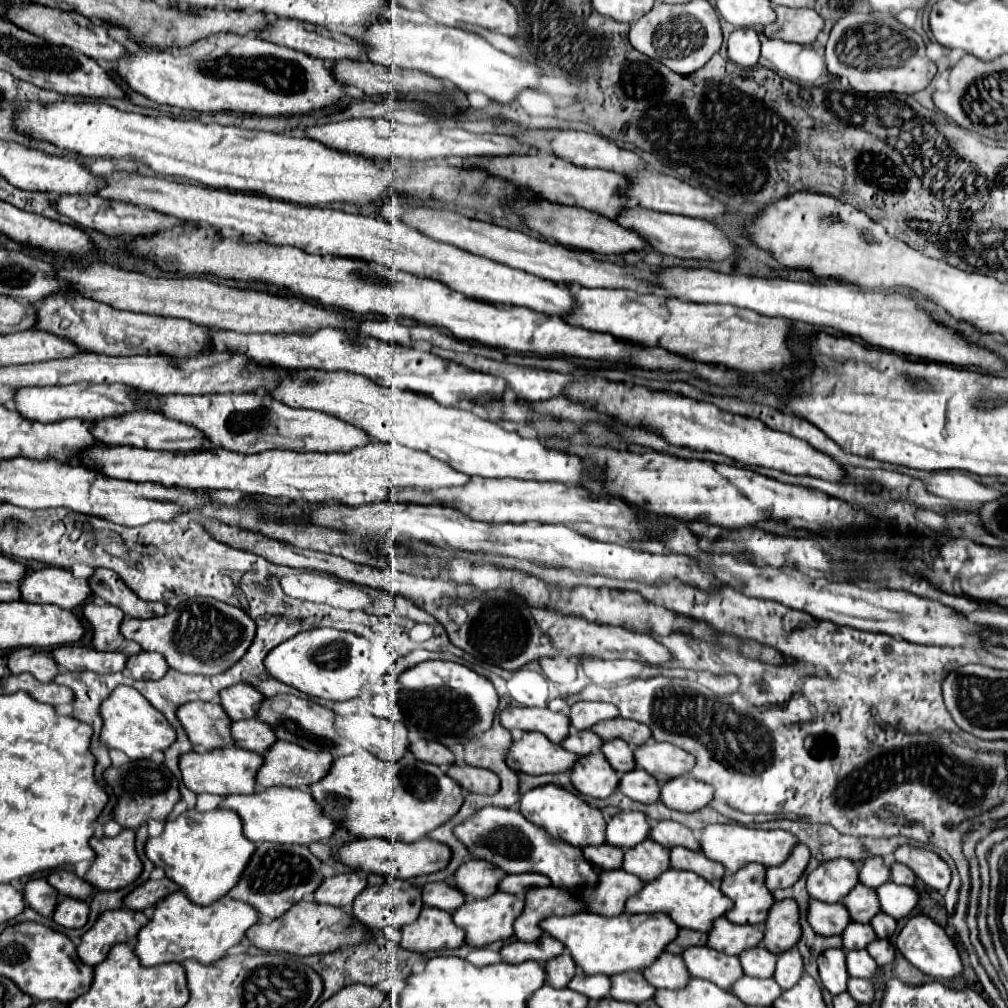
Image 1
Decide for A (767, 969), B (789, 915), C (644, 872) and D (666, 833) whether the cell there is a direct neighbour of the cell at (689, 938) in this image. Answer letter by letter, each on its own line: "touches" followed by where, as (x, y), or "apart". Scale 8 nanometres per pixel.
A: apart
B: apart
C: apart
D: apart

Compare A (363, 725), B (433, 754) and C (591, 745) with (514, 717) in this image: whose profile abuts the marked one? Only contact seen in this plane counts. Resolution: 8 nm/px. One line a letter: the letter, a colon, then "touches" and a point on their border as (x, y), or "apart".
A: apart
B: apart
C: touches (566, 736)

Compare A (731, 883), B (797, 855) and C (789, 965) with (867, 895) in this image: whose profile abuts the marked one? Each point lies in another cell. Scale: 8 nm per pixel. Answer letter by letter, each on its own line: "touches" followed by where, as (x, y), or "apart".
A: apart
B: apart
C: apart

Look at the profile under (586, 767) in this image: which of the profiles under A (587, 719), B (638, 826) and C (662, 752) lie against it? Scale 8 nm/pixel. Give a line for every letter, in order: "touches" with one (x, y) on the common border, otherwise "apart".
A: apart
B: apart
C: apart

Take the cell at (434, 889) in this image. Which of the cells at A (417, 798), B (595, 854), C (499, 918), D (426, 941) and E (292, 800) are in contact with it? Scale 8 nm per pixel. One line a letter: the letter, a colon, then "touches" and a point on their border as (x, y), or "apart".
A: apart
B: apart
C: touches (457, 906)
D: touches (437, 907)
E: apart

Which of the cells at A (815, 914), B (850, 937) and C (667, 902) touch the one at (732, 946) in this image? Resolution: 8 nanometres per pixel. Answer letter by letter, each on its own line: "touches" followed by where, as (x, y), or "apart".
A: apart
B: apart
C: touches (711, 922)

